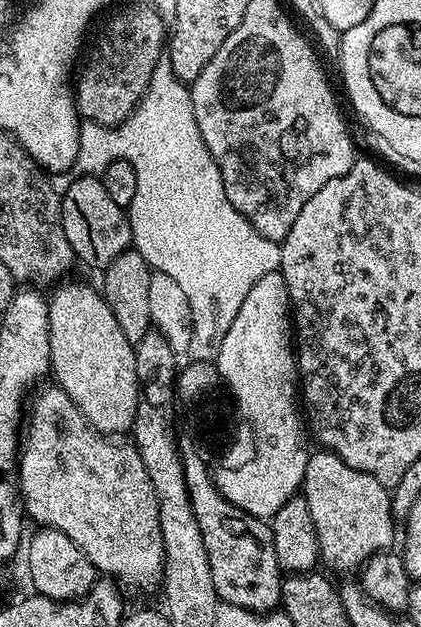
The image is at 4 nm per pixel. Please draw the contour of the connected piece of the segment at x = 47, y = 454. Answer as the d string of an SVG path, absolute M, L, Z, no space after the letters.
M46 388L34 400L34 413L29 413L20 440L16 479L22 497L25 515L35 520L35 525L55 528L60 534L68 534L83 554L94 563L103 577L113 578L119 589L130 592L159 591L163 581L164 538L160 534L160 510L156 502L156 490L144 470L133 443L117 444L117 439L97 432L82 417L64 389Z

